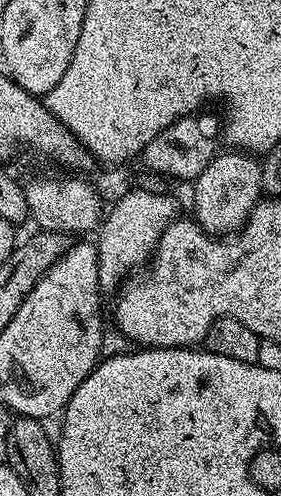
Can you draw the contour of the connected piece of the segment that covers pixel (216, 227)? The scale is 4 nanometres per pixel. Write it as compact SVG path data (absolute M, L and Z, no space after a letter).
M247 151L217 152L212 162L191 182L194 220L201 229L213 235L235 233L244 226L250 211L261 200L261 162Z

